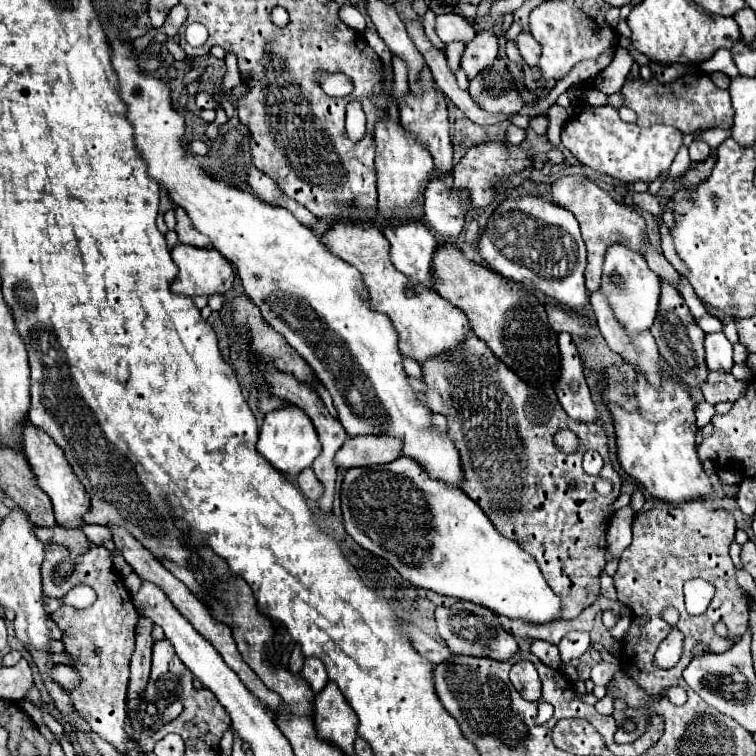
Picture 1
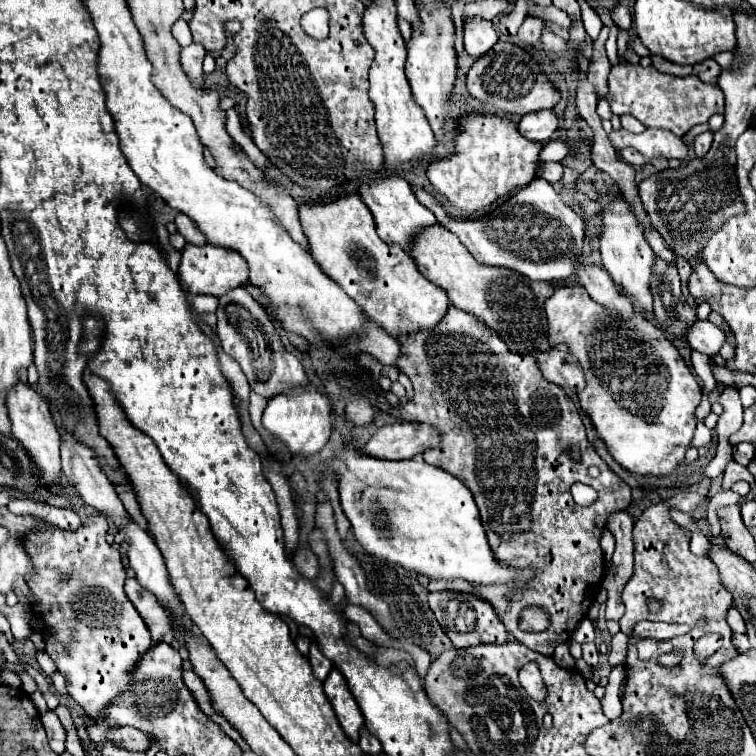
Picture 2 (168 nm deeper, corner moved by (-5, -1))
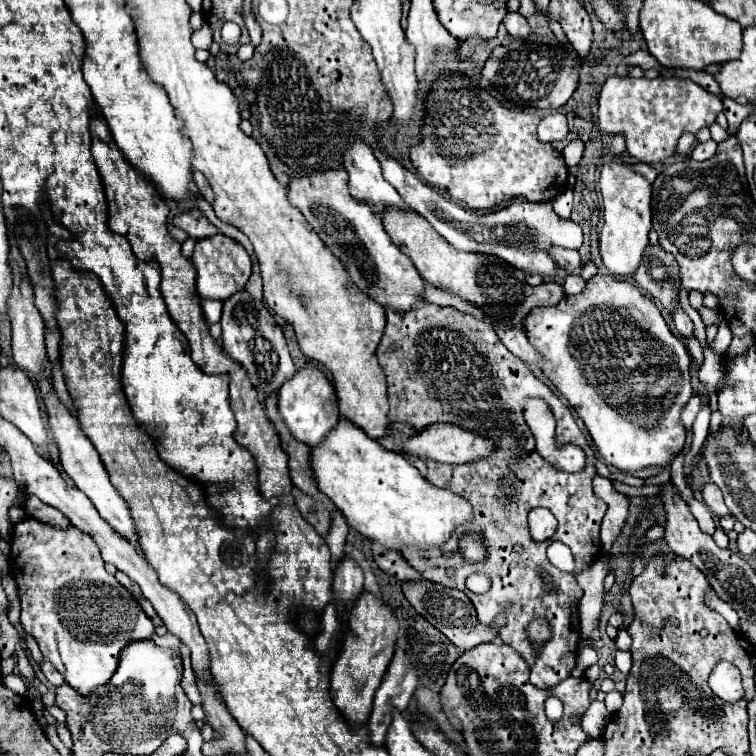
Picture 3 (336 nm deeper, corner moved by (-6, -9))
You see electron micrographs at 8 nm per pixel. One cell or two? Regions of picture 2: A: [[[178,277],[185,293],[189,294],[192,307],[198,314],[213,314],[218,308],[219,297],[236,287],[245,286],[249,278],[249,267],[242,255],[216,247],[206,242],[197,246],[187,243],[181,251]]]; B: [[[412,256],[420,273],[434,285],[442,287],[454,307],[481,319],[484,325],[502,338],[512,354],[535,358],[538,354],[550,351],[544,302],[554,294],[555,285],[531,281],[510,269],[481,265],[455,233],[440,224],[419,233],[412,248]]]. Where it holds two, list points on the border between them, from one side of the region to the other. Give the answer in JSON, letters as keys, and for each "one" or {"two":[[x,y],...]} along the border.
{"A":{"two":[[190,297],[193,295],[212,295],[218,298]]},"B":"one"}

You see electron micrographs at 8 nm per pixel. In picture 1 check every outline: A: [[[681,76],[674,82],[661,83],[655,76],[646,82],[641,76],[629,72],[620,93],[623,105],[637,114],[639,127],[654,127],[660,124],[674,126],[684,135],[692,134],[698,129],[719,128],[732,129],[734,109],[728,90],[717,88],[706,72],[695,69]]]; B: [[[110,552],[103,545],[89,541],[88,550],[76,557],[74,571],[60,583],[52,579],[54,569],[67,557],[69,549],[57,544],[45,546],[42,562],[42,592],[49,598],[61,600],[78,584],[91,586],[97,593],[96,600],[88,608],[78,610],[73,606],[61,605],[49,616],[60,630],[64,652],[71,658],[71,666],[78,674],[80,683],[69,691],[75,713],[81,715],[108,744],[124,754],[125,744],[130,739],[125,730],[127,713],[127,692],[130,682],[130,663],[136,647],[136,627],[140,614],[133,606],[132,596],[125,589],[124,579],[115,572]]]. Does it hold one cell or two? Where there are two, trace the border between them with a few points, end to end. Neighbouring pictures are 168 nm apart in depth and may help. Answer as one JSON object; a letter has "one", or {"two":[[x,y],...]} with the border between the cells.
{"A":"one","B":"one"}

